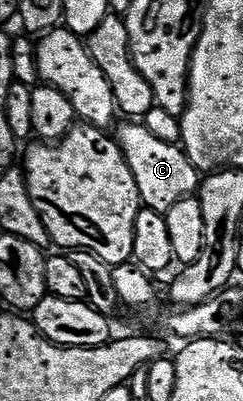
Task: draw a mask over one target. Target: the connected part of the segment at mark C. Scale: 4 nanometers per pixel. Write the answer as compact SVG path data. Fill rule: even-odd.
M127 120L124 123L123 127L118 127L117 141L129 164L129 172L133 172L133 180L137 180L140 203L146 209L165 216L173 204L185 201L198 191L200 171L187 159L182 145L157 140L157 136L153 136L153 132L149 132L149 128L138 121Z

